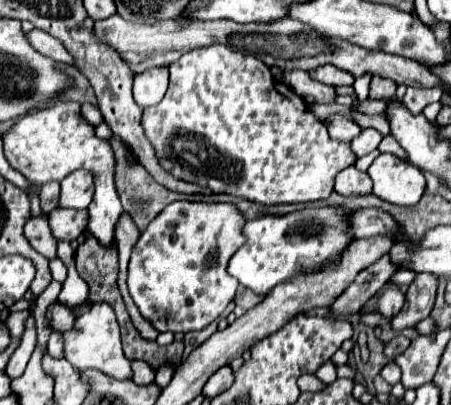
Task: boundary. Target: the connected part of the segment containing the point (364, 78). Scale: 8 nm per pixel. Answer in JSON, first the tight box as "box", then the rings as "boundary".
{"box":[353,73,371,101],"boundary":[[[365,73],[365,75],[361,75],[361,77],[357,77],[355,79],[355,83],[353,83],[353,87],[355,87],[355,93],[357,93],[357,97],[359,97],[359,101],[363,101],[367,95],[369,95],[369,85],[371,85],[371,73]]]}

